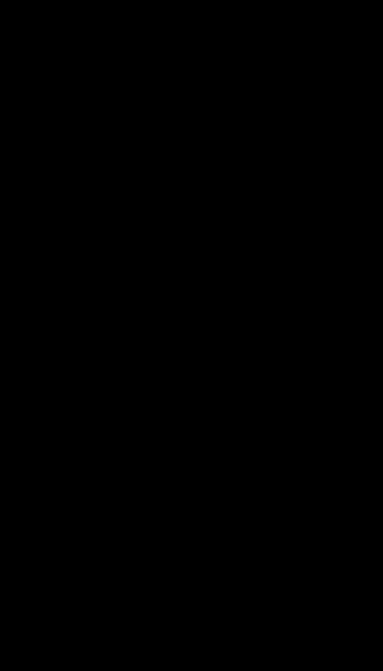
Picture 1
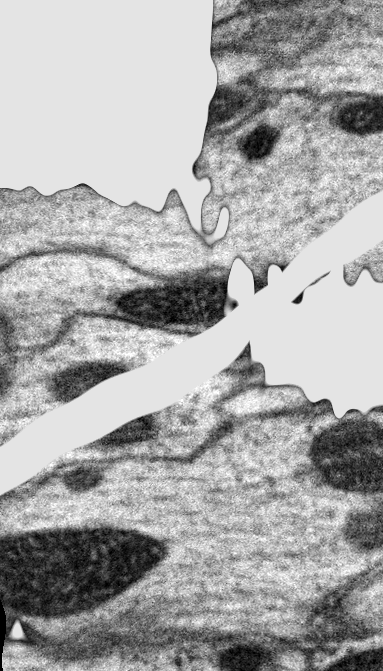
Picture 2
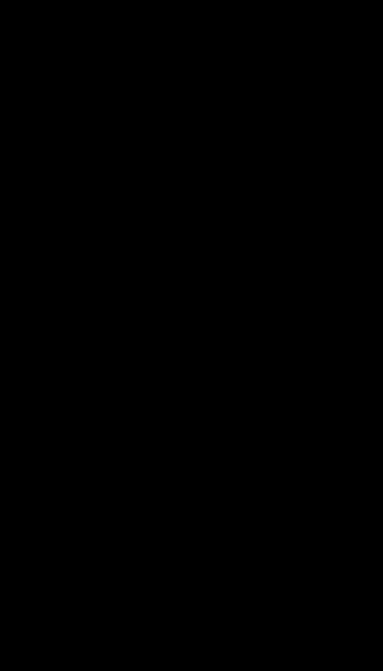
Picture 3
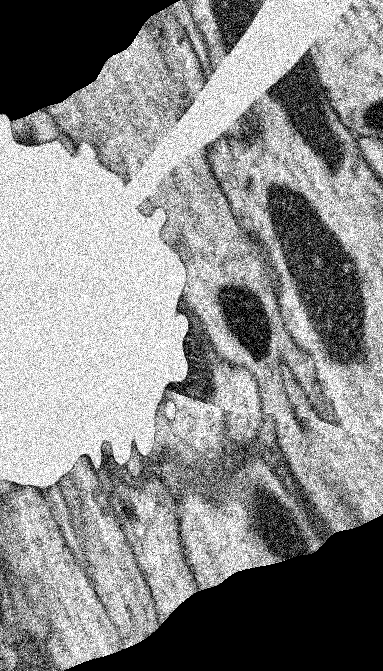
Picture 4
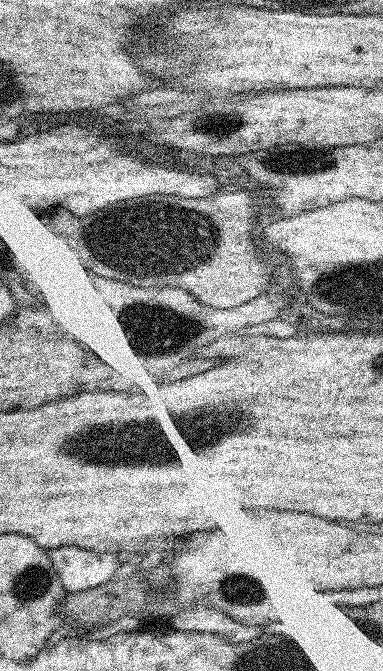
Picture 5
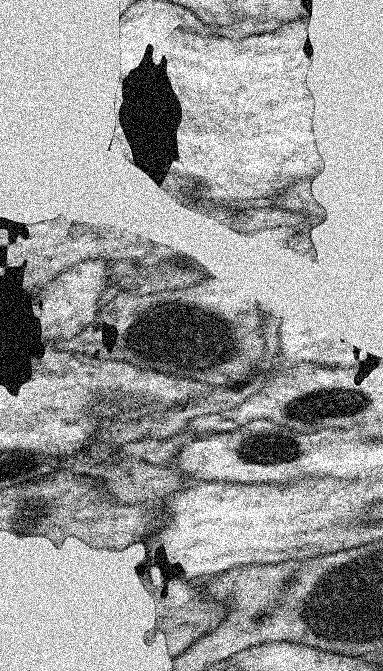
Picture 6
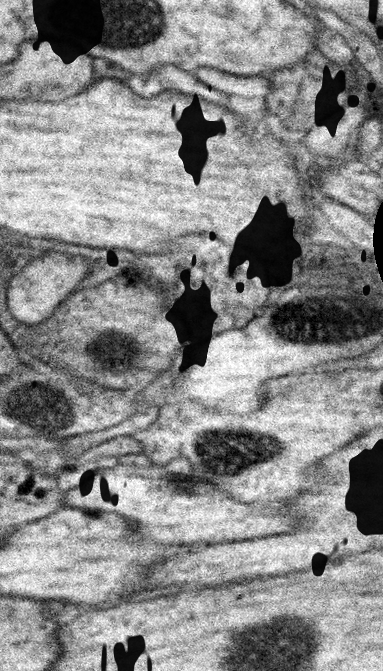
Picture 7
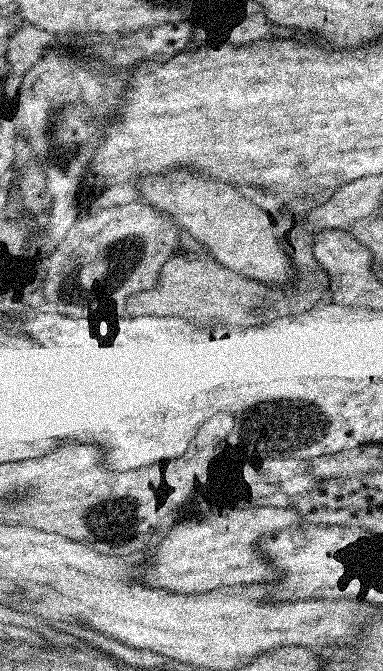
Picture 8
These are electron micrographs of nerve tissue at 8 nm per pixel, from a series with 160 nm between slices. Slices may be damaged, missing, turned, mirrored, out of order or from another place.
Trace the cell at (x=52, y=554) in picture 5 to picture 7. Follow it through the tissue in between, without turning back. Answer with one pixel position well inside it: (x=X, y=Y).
(x=166, y=77)

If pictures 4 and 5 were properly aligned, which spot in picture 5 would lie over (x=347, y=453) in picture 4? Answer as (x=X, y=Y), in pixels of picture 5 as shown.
(x=371, y=397)

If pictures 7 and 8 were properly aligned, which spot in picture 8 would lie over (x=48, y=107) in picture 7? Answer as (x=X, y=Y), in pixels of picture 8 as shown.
(x=252, y=78)

